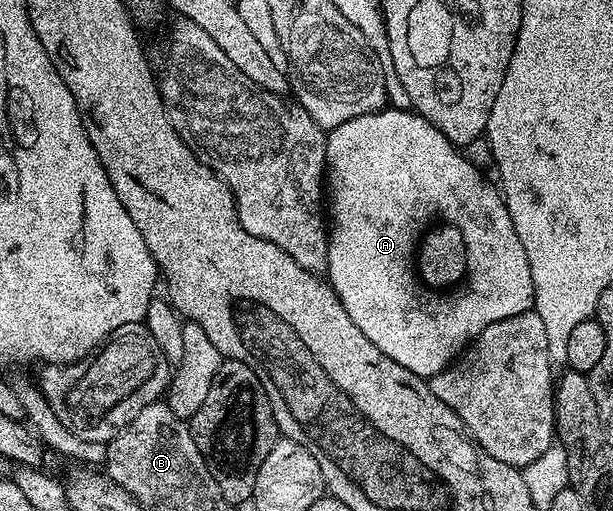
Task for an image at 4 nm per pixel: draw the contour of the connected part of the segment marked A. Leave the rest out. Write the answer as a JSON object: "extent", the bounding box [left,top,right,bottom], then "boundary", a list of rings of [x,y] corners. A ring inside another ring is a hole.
{"extent":[325,107,533,379],"boundary":[[[386,107],[386,108],[383,108],[383,109],[381,109],[381,110],[380,110],[380,111],[379,111],[379,112],[377,112],[377,113],[368,113],[368,114],[367,114],[367,115],[359,115],[359,119],[351,119],[351,120],[350,120],[350,121],[348,121],[348,122],[347,122],[347,123],[343,123],[343,124],[342,124],[342,125],[340,125],[340,126],[339,126],[339,127],[335,127],[335,128],[334,128],[334,129],[330,129],[330,130],[328,130],[328,133],[327,133],[327,136],[326,136],[326,139],[325,139],[325,163],[326,163],[326,166],[327,166],[327,213],[328,213],[328,216],[329,216],[329,217],[330,217],[330,218],[331,218],[331,225],[332,225],[332,228],[330,228],[330,229],[329,229],[329,230],[328,230],[328,234],[329,234],[329,264],[328,264],[328,266],[327,266],[327,280],[328,280],[328,282],[329,282],[329,284],[330,284],[330,285],[332,285],[332,286],[333,286],[333,290],[334,290],[334,291],[336,291],[336,292],[337,292],[337,297],[338,297],[338,299],[339,299],[339,300],[340,300],[340,301],[341,301],[341,302],[342,302],[342,303],[343,303],[343,307],[344,307],[344,308],[345,308],[345,310],[346,310],[346,311],[347,311],[347,315],[351,315],[351,319],[355,319],[355,327],[359,327],[359,331],[363,331],[363,335],[367,335],[367,339],[371,339],[371,343],[375,343],[375,347],[379,347],[379,351],[383,351],[383,355],[387,355],[387,356],[388,356],[388,357],[390,357],[390,358],[391,358],[391,359],[395,359],[395,363],[399,363],[399,367],[407,367],[407,371],[411,371],[411,372],[412,372],[412,373],[414,373],[414,374],[415,374],[415,375],[416,375],[416,376],[417,376],[417,377],[424,377],[424,378],[426,378],[426,379],[428,379],[428,378],[430,378],[430,377],[434,377],[434,376],[435,376],[435,374],[436,374],[436,373],[438,373],[438,372],[439,372],[439,371],[443,371],[443,370],[444,370],[444,369],[446,369],[446,368],[447,368],[447,366],[448,366],[448,365],[451,365],[451,364],[453,364],[453,362],[454,362],[454,361],[456,361],[456,360],[457,360],[457,358],[458,358],[458,357],[460,357],[460,356],[461,356],[461,354],[462,354],[462,353],[464,353],[464,352],[465,352],[465,350],[466,350],[466,349],[468,349],[468,348],[469,348],[469,346],[470,346],[470,344],[471,344],[471,342],[473,342],[473,340],[475,340],[475,339],[476,339],[476,338],[477,338],[477,336],[478,336],[478,335],[479,335],[479,334],[481,334],[481,332],[482,332],[482,331],[484,331],[484,330],[485,330],[485,328],[487,328],[487,327],[488,327],[488,325],[494,325],[494,324],[495,324],[495,323],[499,323],[499,319],[511,319],[511,318],[512,318],[512,317],[517,317],[517,316],[518,316],[518,315],[519,315],[519,314],[521,314],[521,313],[528,313],[528,312],[530,312],[530,310],[532,310],[532,309],[533,309],[533,280],[532,280],[532,279],[531,279],[531,267],[530,267],[530,266],[529,266],[529,264],[528,264],[528,263],[527,263],[527,251],[523,251],[523,243],[519,243],[519,235],[518,235],[518,234],[517,234],[517,232],[516,232],[516,231],[515,231],[515,223],[511,223],[511,215],[510,215],[510,214],[509,214],[509,212],[508,212],[508,211],[507,211],[507,207],[506,207],[506,206],[505,206],[505,198],[504,198],[504,196],[503,196],[503,194],[502,194],[502,192],[501,192],[501,190],[500,190],[500,188],[498,188],[498,186],[497,186],[497,185],[496,185],[496,184],[494,184],[494,182],[493,182],[493,185],[492,185],[492,183],[491,183],[491,182],[489,182],[489,181],[488,181],[488,179],[487,179],[487,178],[485,178],[485,177],[484,177],[484,175],[483,175],[483,174],[481,174],[481,173],[480,173],[480,171],[479,171],[479,170],[477,170],[477,169],[476,169],[476,167],[475,167],[475,166],[473,166],[473,165],[472,165],[472,163],[471,163],[471,162],[469,162],[469,161],[468,161],[468,159],[467,159],[467,158],[465,158],[465,157],[464,157],[464,155],[463,155],[463,154],[461,154],[461,153],[464,153],[464,152],[462,152],[462,150],[461,150],[461,149],[460,149],[460,148],[458,148],[458,146],[456,146],[456,145],[454,145],[454,144],[453,144],[453,142],[451,142],[451,141],[449,141],[449,140],[448,140],[448,139],[447,139],[447,138],[446,138],[446,137],[444,137],[444,135],[443,135],[443,134],[442,134],[442,133],[441,133],[441,132],[440,132],[440,131],[439,131],[439,130],[437,130],[437,129],[436,129],[436,128],[435,128],[435,126],[434,126],[434,125],[433,125],[433,124],[432,124],[432,123],[430,123],[430,121],[428,121],[428,120],[427,120],[427,119],[426,119],[426,117],[423,117],[423,116],[421,116],[421,114],[420,114],[420,113],[418,113],[418,112],[416,112],[416,111],[410,111],[410,110],[409,110],[409,109],[408,109],[408,108],[405,108],[405,109],[392,109],[392,107]],[[438,219],[440,219],[440,220],[441,220],[441,221],[442,221],[442,222],[444,222],[444,224],[446,224],[446,225],[453,225],[453,226],[454,226],[454,227],[456,227],[456,229],[457,229],[457,230],[459,230],[459,232],[460,232],[460,233],[461,233],[461,234],[462,234],[462,235],[463,235],[463,243],[464,243],[464,244],[465,244],[465,250],[466,250],[466,251],[467,251],[467,259],[468,259],[468,260],[469,260],[469,264],[468,264],[468,266],[467,266],[467,282],[468,282],[468,281],[469,281],[469,289],[461,289],[461,288],[458,288],[458,289],[457,289],[457,290],[456,290],[456,291],[434,291],[434,290],[433,290],[433,289],[432,289],[432,288],[429,288],[429,287],[426,287],[426,286],[425,286],[425,285],[424,285],[424,284],[423,284],[423,282],[422,282],[422,280],[421,280],[421,278],[420,278],[420,277],[418,277],[418,276],[417,276],[417,271],[416,271],[416,268],[415,268],[415,250],[416,250],[416,249],[417,249],[417,248],[418,248],[418,245],[419,245],[419,242],[420,242],[420,240],[421,240],[421,238],[422,238],[422,236],[423,236],[423,234],[424,234],[424,233],[425,233],[425,232],[426,232],[426,230],[428,230],[428,229],[429,229],[429,228],[430,228],[430,226],[432,226],[432,225],[433,225],[433,224],[434,224],[434,222],[436,222],[436,221],[437,221],[437,220],[438,220]]]}

